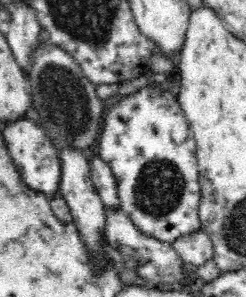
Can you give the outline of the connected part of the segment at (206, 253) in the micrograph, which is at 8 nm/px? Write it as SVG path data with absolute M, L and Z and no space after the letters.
M199 229L192 234L184 234L172 242L174 250L185 263L202 266L214 256L211 238Z

